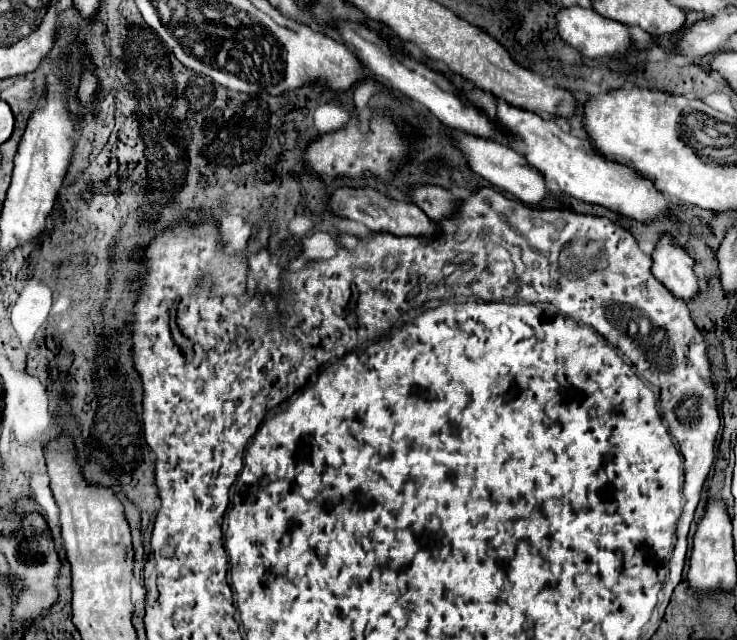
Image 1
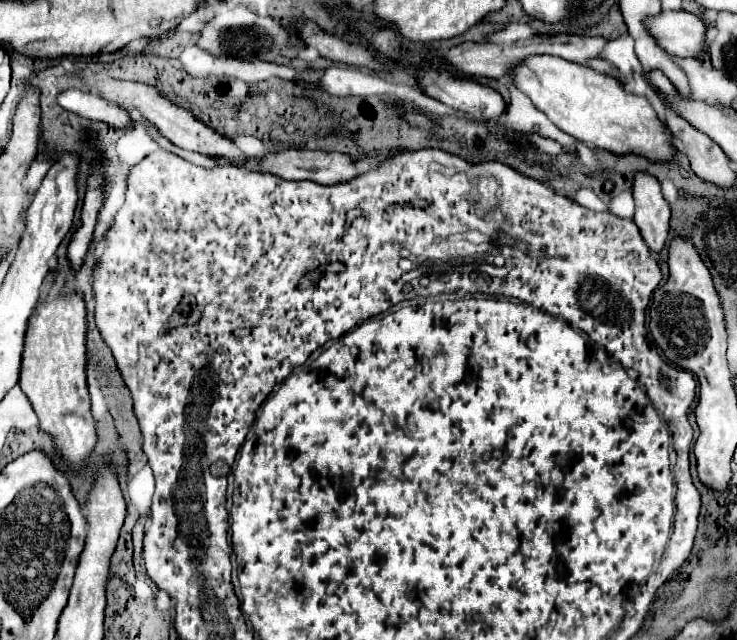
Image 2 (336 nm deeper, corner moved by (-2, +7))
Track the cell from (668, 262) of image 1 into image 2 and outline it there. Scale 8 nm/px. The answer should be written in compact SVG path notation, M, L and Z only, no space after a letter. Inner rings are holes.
M637 171L633 181L633 199L635 199L633 221L639 227L647 247L659 253L665 245L669 233L669 217L671 217L659 181L649 173Z

